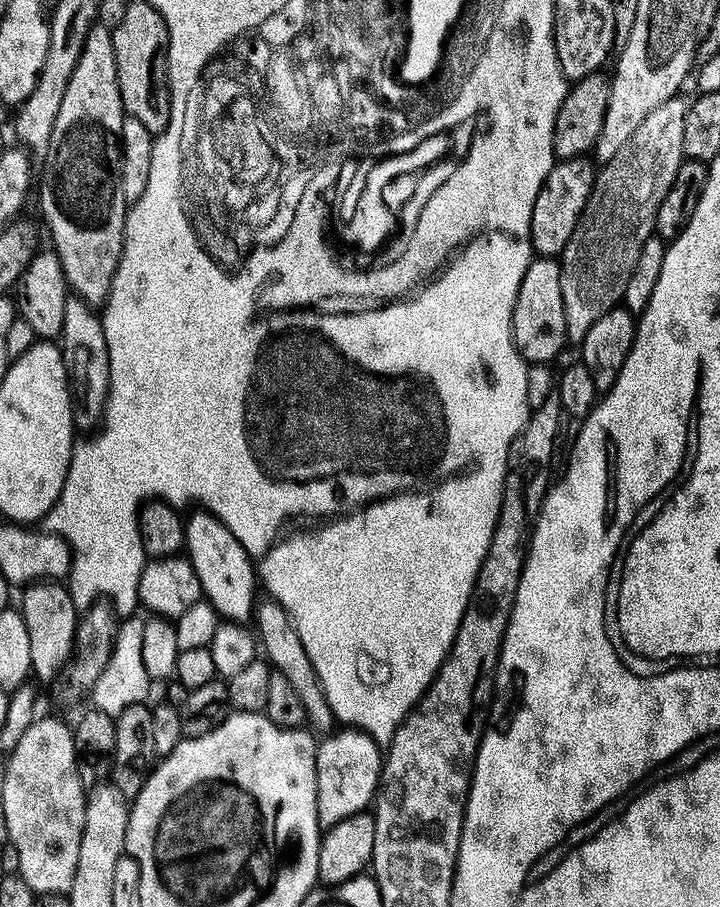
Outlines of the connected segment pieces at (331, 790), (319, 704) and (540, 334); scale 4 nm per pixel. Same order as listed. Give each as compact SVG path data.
M351 726L343 730L345 732L336 730L325 735L316 746L316 805L318 806L318 822L324 830L354 814L365 811L375 801L376 787L380 784L381 745L376 743L373 736Z
M264 598L255 605L255 620L254 635L262 649L263 659L290 681L291 688L302 701L302 710L306 710L307 727L316 734L331 733L337 727L337 718L332 712L322 682L318 678L318 670L314 670L314 662L310 662L310 654L306 654L306 646L302 646L302 638L298 638L298 630L290 614L286 614L286 610L278 601Z
M534 258L528 263L512 311L512 340L520 351L520 357L529 365L552 362L564 344L569 343L559 259Z

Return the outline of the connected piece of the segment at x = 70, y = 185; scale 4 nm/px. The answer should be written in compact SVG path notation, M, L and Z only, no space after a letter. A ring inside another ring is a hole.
M96 22L86 34L82 54L74 66L66 94L62 94L62 106L58 106L58 118L54 118L54 134L50 134L48 154L43 161L44 181L40 184L40 212L48 223L48 232L52 235L51 247L60 260L64 278L75 295L93 306L103 305L107 300L116 267L124 254L126 201L120 177L120 131L125 115L116 73L112 29Z

